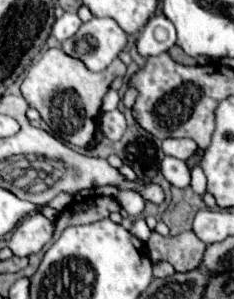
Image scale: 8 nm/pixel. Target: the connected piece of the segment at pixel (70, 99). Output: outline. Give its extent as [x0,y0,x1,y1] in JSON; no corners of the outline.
[22,47,126,147]

